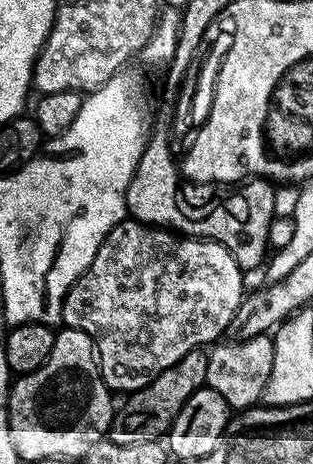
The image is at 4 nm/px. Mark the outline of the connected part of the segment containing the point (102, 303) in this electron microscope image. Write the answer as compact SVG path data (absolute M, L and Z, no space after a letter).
M124 220L115 225L105 236L101 248L97 248L97 256L93 256L93 264L89 264L86 272L69 288L63 301L61 322L66 329L80 330L91 337L91 342L95 346L95 353L99 359L99 371L108 390L134 392L148 386L157 375L165 372L165 368L177 364L177 360L181 360L191 350L210 347L226 335L223 333L228 333L231 330L231 322L245 297L243 278L245 278L245 271L239 267L237 260L233 260L231 253L220 242L212 242L206 238L192 238L156 225L147 226L143 222Z

